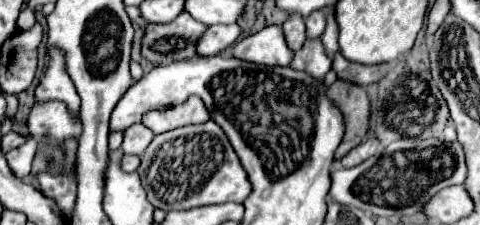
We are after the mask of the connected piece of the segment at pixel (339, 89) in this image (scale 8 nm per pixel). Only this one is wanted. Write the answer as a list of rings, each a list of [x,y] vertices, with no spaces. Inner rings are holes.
[[[337,80],[333,86],[329,86],[327,96],[343,108],[343,114],[347,116],[347,130],[343,136],[343,142],[337,152],[337,160],[343,158],[353,146],[361,144],[365,134],[369,132],[369,120],[371,120],[371,102],[369,94],[359,84],[349,84],[345,80]]]

